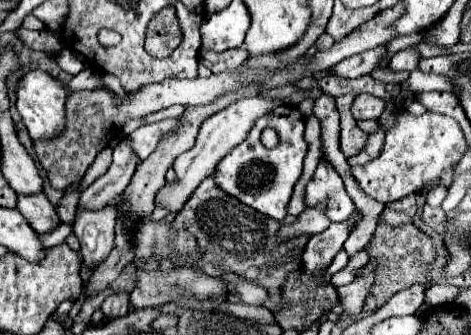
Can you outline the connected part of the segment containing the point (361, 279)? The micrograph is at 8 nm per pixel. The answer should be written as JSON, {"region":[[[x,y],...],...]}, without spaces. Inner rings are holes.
{"region":[[[370,262],[364,266],[364,270],[356,276],[354,282],[337,288],[338,295],[343,306],[352,306],[352,316],[358,316],[364,308],[364,302],[370,294],[370,288],[372,284],[376,282],[376,268],[378,268],[378,262]]]}

